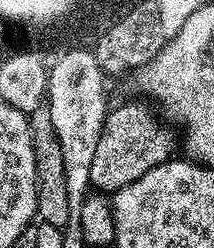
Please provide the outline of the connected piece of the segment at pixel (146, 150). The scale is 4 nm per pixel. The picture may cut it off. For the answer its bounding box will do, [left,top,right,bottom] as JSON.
[90,102,174,196]

